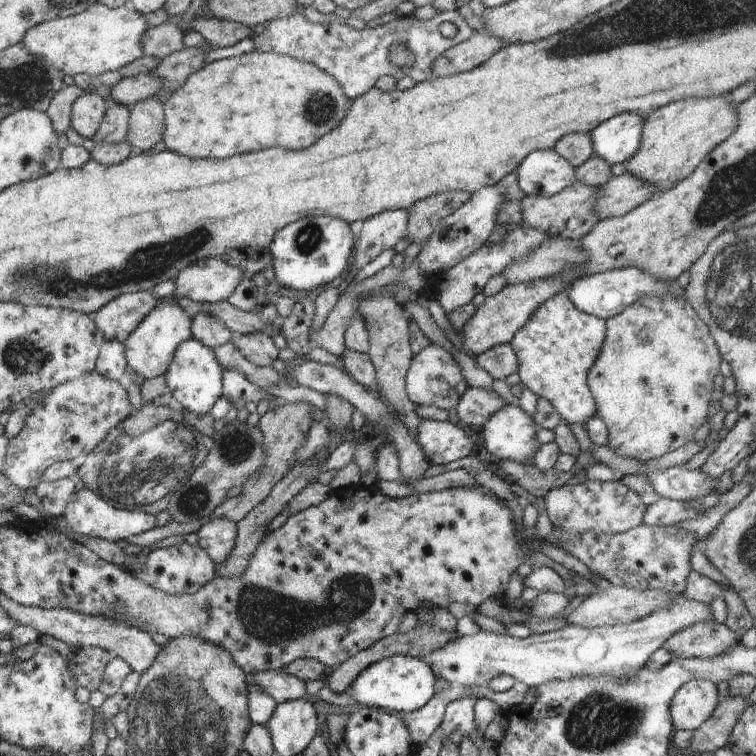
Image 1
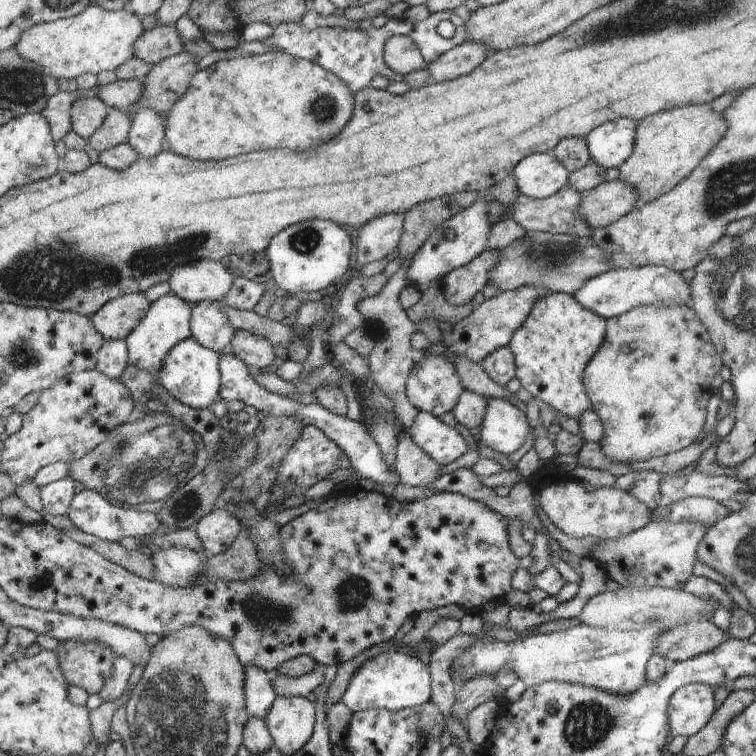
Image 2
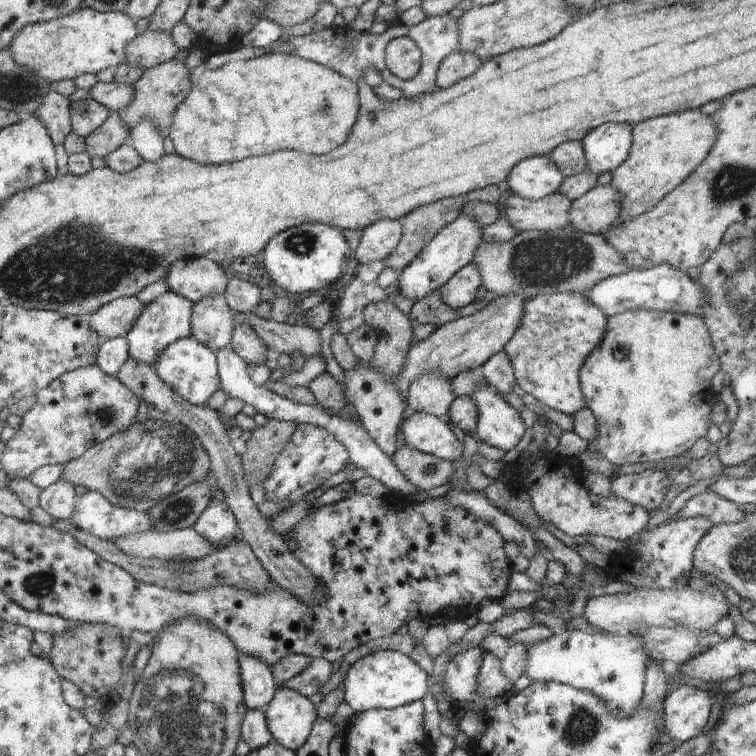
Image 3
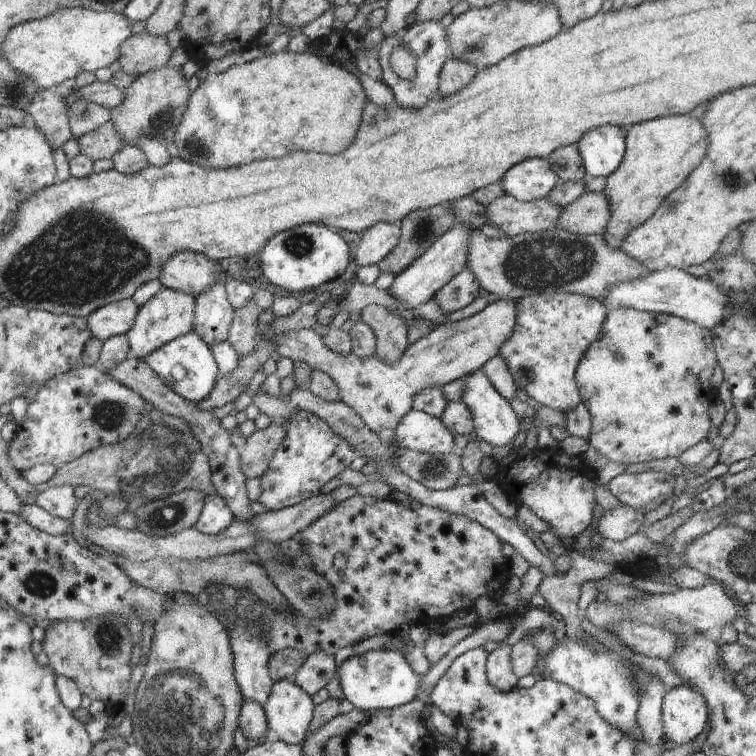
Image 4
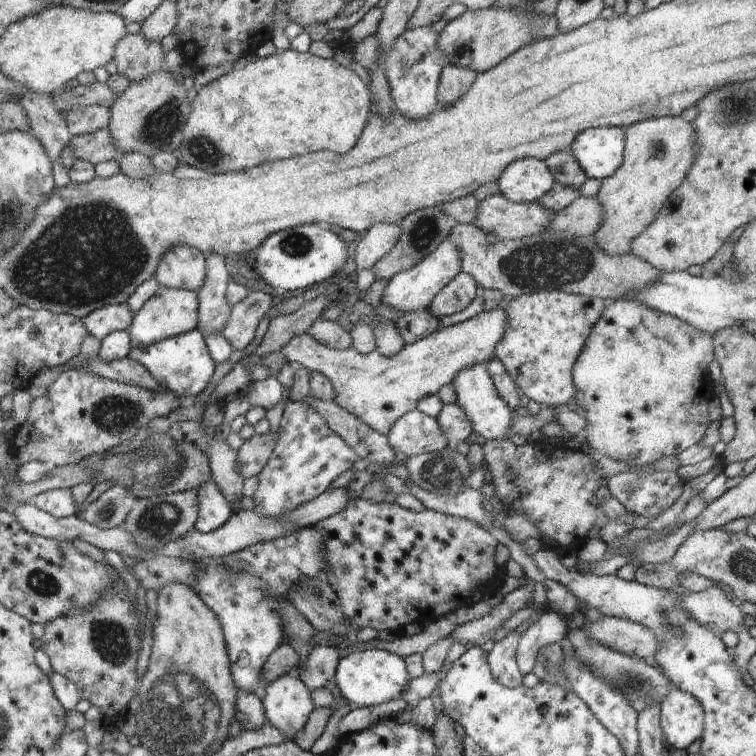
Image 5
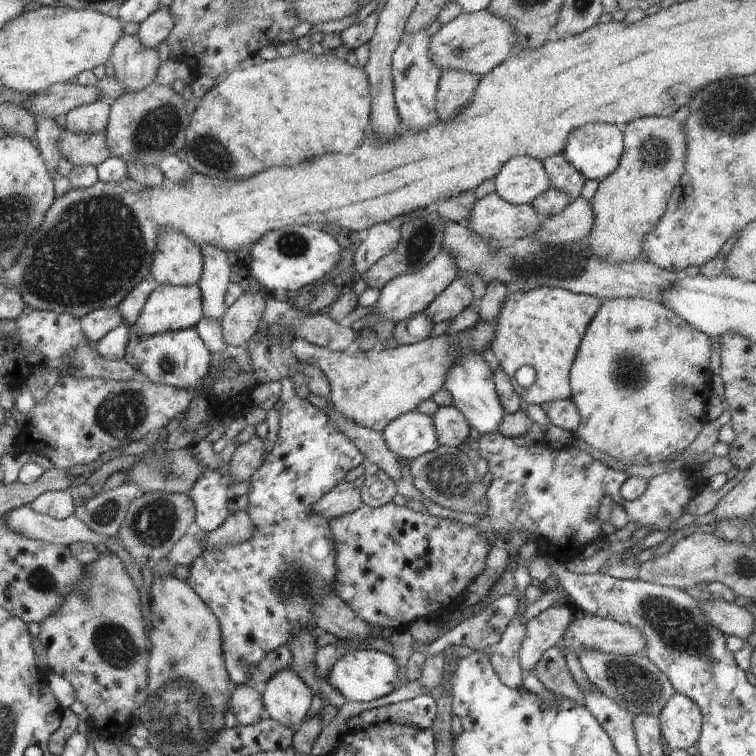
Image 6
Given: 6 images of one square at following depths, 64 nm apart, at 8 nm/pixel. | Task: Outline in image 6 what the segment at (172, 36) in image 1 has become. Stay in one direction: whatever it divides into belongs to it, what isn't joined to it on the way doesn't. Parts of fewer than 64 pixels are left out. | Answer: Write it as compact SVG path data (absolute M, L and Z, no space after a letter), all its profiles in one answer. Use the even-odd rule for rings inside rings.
M121 34L107 60L115 68L113 78L125 94L135 94L153 84L159 68L157 50L145 50L135 36Z

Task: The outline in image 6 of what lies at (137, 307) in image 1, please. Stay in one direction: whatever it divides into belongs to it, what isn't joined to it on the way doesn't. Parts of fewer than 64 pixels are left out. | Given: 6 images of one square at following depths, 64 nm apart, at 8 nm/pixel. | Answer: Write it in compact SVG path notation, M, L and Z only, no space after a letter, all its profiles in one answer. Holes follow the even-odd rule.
M99 308L79 318L79 324L81 324L83 336L87 338L87 342L95 344L103 340L107 332L121 326L121 314L117 312L117 308Z

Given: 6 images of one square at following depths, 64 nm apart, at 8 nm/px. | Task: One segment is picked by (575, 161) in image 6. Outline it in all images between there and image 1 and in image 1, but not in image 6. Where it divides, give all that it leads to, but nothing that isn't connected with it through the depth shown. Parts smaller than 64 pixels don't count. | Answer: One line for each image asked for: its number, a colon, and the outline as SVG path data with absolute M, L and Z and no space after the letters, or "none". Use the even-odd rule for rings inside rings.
1: M619 114L595 130L591 130L593 156L601 158L605 164L625 164L637 150L643 132L643 116Z
2: M627 118L593 128L585 136L591 162L603 166L605 170L619 168L623 162L627 162L635 144L635 128L637 122Z
3: M603 124L591 130L583 140L583 154L591 174L615 172L629 156L631 124Z
4: M601 126L579 138L575 148L587 178L607 178L619 168L625 156L625 136L627 128Z
5: M587 128L569 144L569 152L587 178L605 180L619 170L623 162L625 132L623 128Z

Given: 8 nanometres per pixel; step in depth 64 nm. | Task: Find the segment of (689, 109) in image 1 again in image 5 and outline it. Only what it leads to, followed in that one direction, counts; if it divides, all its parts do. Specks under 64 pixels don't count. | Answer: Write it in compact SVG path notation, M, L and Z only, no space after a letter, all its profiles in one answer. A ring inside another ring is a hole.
M653 118L645 122L631 124L623 128L625 132L625 148L623 148L623 162L619 170L611 178L601 180L601 188L597 192L599 208L603 210L601 226L591 236L599 250L607 256L629 256L631 242L647 230L657 218L661 206L667 198L679 188L683 178L687 176L691 162L695 158L695 144L697 134L691 122L677 118Z

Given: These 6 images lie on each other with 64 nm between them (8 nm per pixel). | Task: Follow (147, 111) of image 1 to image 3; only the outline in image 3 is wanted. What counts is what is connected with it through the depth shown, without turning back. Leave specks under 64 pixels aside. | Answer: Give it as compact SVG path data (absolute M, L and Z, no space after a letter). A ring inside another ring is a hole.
M141 120L131 132L127 140L143 158L143 162L155 164L163 158L163 136L159 134L157 126L151 120Z

